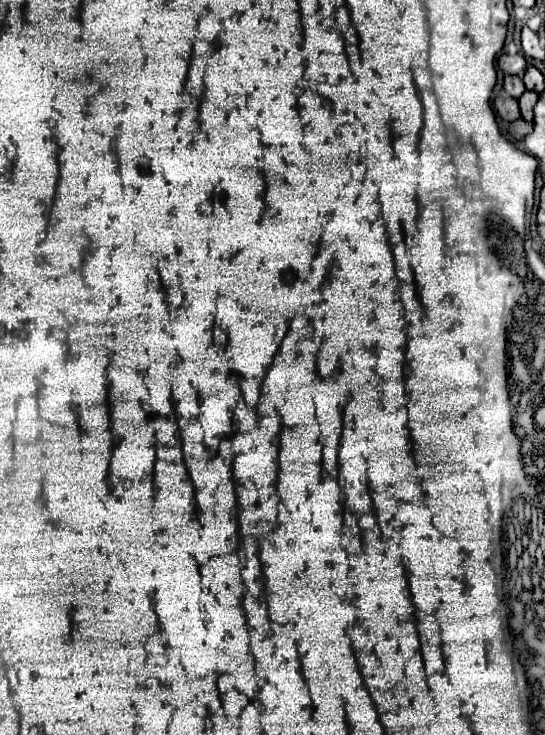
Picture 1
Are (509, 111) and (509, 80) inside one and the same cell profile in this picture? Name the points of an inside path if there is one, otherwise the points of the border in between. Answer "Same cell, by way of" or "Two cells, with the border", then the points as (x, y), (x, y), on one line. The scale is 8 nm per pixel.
Two cells, with the border (502, 91), (506, 92), (508, 95), (510, 95), (510, 97), (514, 97), (514, 99), (518, 100)

